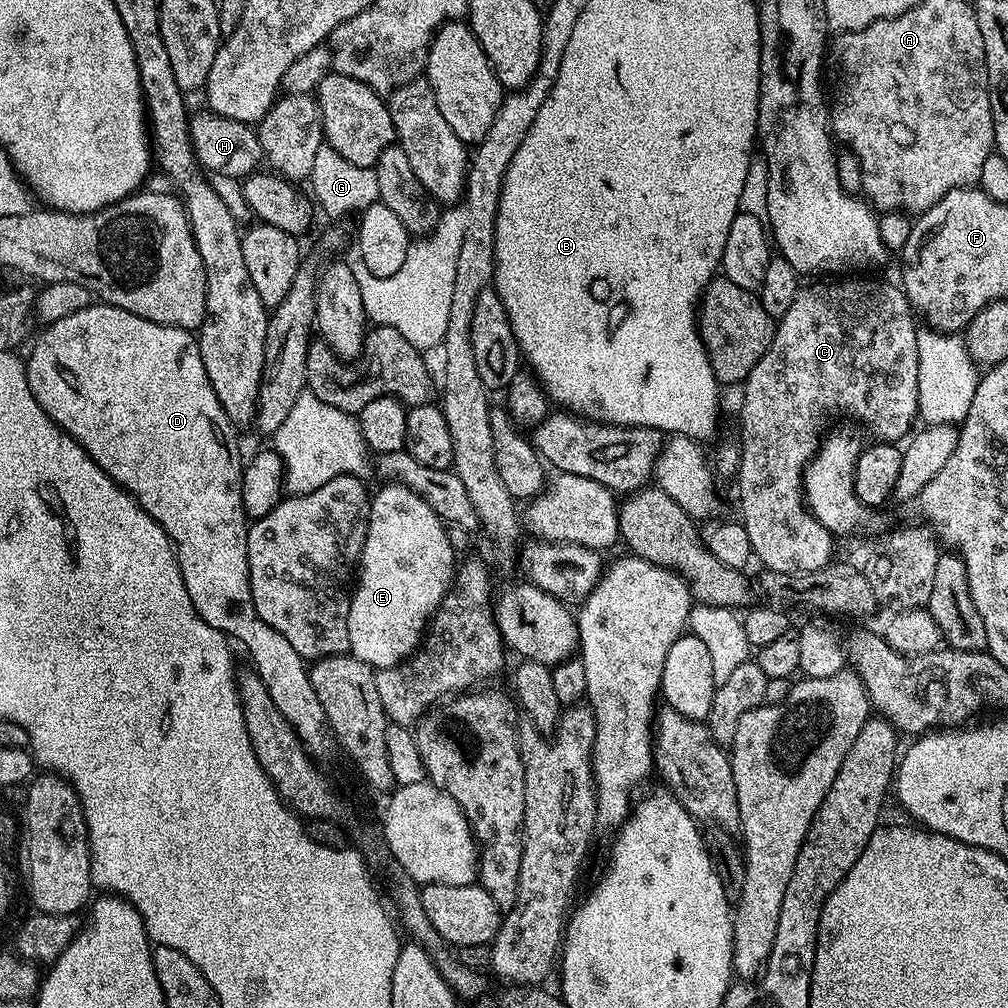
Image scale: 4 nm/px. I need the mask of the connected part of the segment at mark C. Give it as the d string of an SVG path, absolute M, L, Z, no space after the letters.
M846 276L843 278L830 278L828 282L816 282L814 284L803 285L801 290L794 298L793 305L787 310L784 316L779 317L777 321L775 338L772 339L770 347L766 350L766 354L762 354L762 358L754 366L754 370L750 370L748 379L743 381L742 389L744 388L744 401L740 404L740 444L739 444L739 454L740 463L738 465L738 477L740 476L740 513L738 513L739 519L746 526L746 534L750 534L750 546L752 547L753 557L757 561L761 560L763 567L770 571L784 571L784 572L810 572L814 571L816 568L821 566L822 562L828 562L833 559L834 554L832 554L832 540L834 540L834 534L829 528L824 526L822 522L818 522L818 518L814 518L814 514L808 511L806 507L806 501L804 498L804 469L807 468L808 463L812 460L813 456L816 454L817 448L820 447L822 443L822 433L825 431L824 419L827 418L828 412L845 412L848 416L853 416L856 420L861 420L870 431L873 432L875 439L880 442L900 442L900 439L907 437L909 433L913 431L912 423L917 423L918 413L920 407L918 406L918 344L917 344L917 334L919 332L918 324L915 324L914 318L916 318L914 309L908 300L908 296L905 295L903 289L896 283L890 284L882 280L872 280L864 276Z

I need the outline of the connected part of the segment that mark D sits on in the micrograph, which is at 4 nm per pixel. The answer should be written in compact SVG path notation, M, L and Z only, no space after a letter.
M93 302L87 304L82 310L74 310L74 314L66 314L66 318L58 318L58 322L47 325L44 333L36 340L32 353L26 356L26 367L28 369L28 385L38 398L38 406L46 410L46 414L53 420L61 430L74 437L93 460L115 484L119 484L124 491L132 495L138 503L144 507L144 512L150 514L162 526L164 533L172 539L172 546L176 549L176 557L182 570L182 578L186 582L186 594L190 594L190 602L194 602L194 610L198 610L200 617L210 626L214 626L219 632L227 634L237 645L244 644L248 656L252 659L255 675L266 686L274 706L298 734L298 738L304 744L308 755L317 762L328 760L332 756L332 744L334 748L334 737L328 726L328 719L318 702L318 694L314 694L314 686L308 677L309 665L303 656L274 630L274 626L266 626L262 618L258 618L258 610L254 610L252 591L250 590L250 578L248 577L248 526L249 521L242 502L242 478L245 461L240 460L240 444L236 441L237 429L232 420L222 410L222 402L218 402L218 394L214 394L214 386L210 386L210 378L206 378L206 366L202 366L202 354L197 337L189 329L166 326L158 322L150 322L146 318L138 318L126 310L114 307L113 304Z

